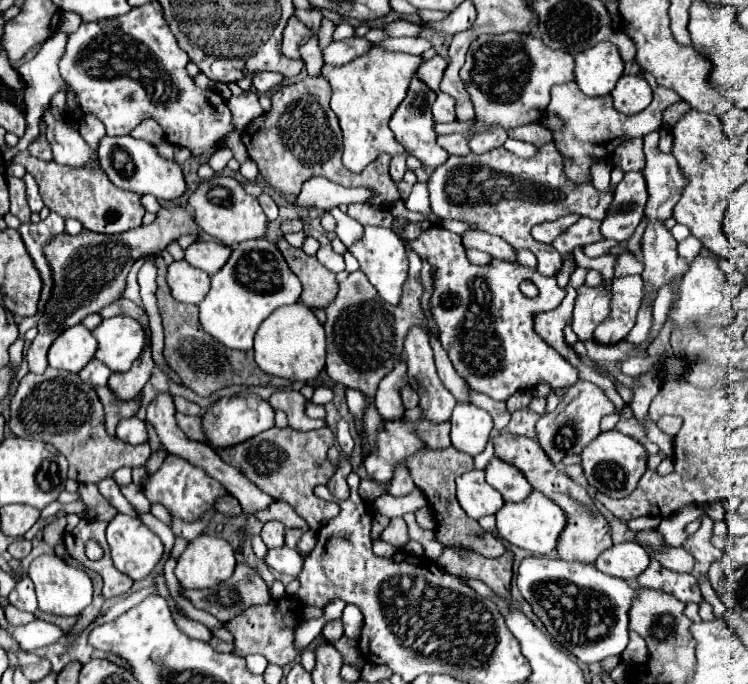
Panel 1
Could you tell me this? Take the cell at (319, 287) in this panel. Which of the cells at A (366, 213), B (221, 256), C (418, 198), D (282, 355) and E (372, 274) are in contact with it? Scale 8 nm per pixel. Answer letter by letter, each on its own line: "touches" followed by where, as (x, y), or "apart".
A: apart
B: apart
C: apart
D: touches (305, 305)
E: apart

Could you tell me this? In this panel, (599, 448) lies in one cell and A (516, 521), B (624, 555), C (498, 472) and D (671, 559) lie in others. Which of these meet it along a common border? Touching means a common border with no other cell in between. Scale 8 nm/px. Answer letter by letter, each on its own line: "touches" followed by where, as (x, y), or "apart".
A: apart
B: apart
C: apart
D: apart

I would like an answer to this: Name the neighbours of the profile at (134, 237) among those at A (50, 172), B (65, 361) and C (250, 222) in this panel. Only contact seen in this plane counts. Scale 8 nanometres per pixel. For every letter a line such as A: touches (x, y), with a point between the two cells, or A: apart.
A: touches (111, 234)
B: touches (55, 339)
C: touches (194, 219)

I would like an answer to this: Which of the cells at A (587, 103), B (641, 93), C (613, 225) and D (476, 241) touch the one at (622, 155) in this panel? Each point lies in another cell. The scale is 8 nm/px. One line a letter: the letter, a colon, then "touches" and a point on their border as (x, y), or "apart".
A: touches (621, 142)
B: apart
C: touches (633, 170)
D: apart

